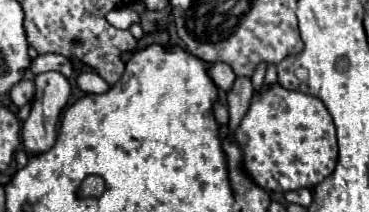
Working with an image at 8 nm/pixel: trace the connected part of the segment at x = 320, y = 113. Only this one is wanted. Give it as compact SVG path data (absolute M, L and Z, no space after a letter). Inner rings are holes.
M261 85L249 103L247 113L233 131L243 153L245 173L265 191L287 193L315 187L331 175L337 163L337 139L327 107L313 95L289 91L275 85Z

